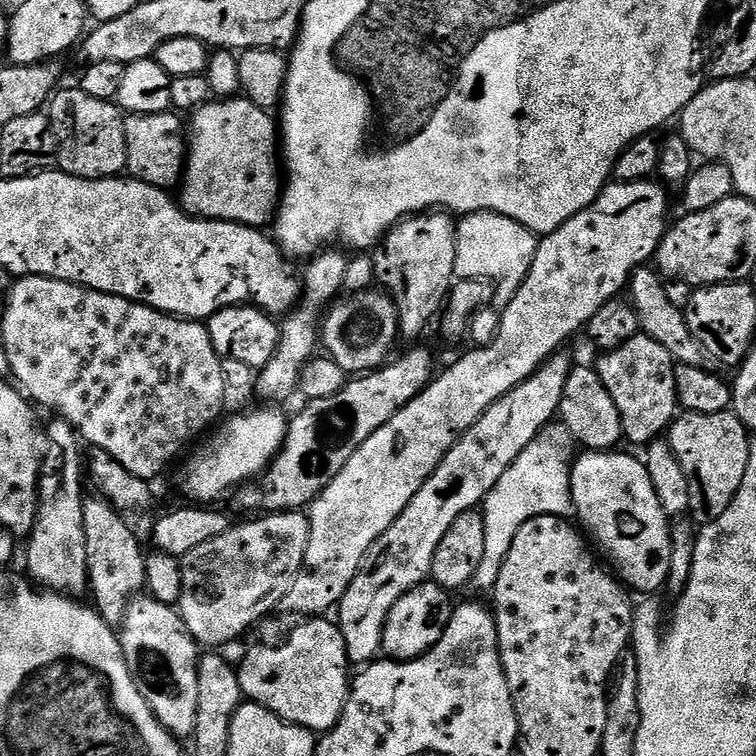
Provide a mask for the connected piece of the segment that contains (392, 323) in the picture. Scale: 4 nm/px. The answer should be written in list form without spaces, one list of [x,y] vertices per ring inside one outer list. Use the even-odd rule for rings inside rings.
[[[376,286],[351,293],[347,298],[337,299],[327,309],[322,320],[322,348],[344,372],[367,374],[393,355],[392,347],[400,336],[400,312],[391,295]]]

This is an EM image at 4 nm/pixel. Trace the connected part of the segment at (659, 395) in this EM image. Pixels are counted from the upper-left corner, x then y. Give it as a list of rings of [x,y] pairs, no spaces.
[[[638,335],[630,342],[622,342],[614,350],[603,353],[601,360],[594,364],[596,373],[602,378],[602,386],[610,390],[614,406],[622,418],[623,439],[632,444],[647,446],[653,440],[663,437],[678,415],[676,403],[676,373],[672,355],[654,338]]]

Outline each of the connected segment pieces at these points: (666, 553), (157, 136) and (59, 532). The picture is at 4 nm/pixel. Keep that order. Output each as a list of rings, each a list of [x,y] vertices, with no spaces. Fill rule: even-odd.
[[[585,451],[580,454],[584,456],[575,457],[572,466],[574,516],[584,523],[583,531],[594,544],[596,539],[595,547],[608,555],[607,563],[633,593],[656,594],[652,592],[663,589],[670,574],[670,517],[662,510],[658,494],[654,494],[645,461],[620,451]]]
[[[175,111],[158,114],[128,114],[124,116],[126,130],[126,172],[133,180],[141,180],[155,188],[172,190],[181,183],[188,154],[185,121]]]
[[[59,418],[46,428],[44,465],[40,468],[40,502],[28,543],[27,575],[41,589],[80,598],[89,591],[84,525],[86,460],[80,456],[82,441],[75,428]]]

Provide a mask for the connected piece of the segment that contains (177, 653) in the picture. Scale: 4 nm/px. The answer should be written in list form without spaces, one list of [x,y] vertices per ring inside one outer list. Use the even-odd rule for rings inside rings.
[[[150,594],[133,596],[124,612],[118,635],[126,666],[158,722],[162,722],[164,729],[174,737],[191,738],[198,722],[198,666],[202,652],[190,630],[186,630],[186,622],[182,622],[179,611],[173,605],[158,602]]]

